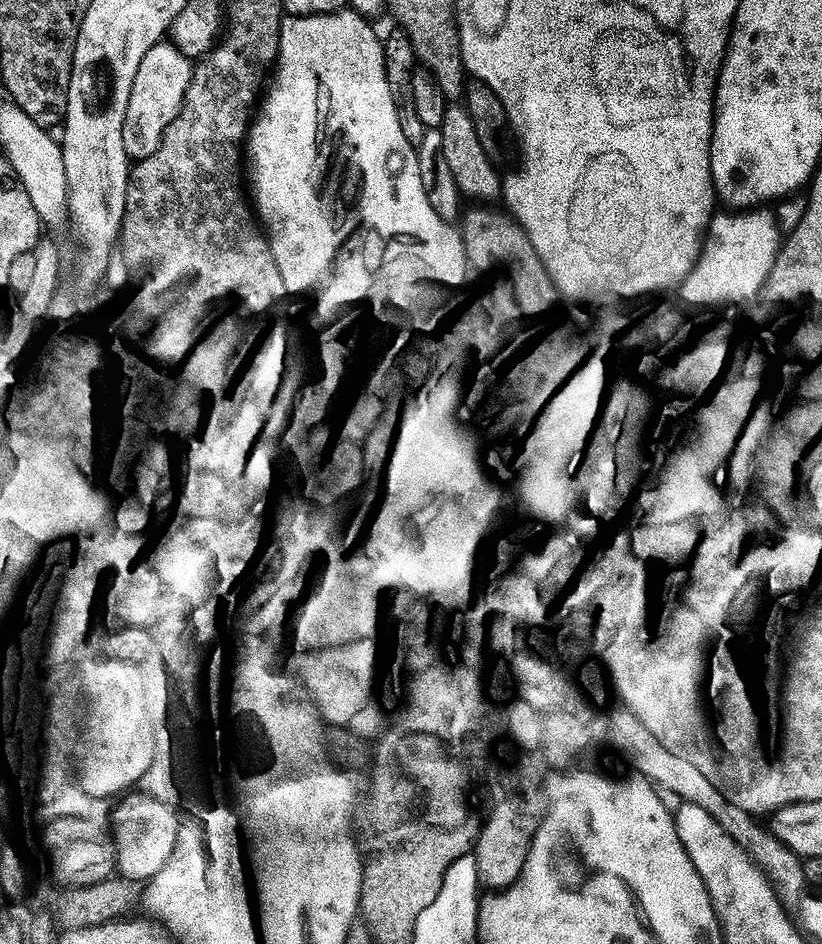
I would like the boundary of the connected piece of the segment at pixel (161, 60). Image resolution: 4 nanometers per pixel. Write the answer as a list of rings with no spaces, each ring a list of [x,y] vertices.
[[[161,42],[146,50],[138,65],[138,74],[134,74],[134,86],[130,86],[130,102],[126,102],[126,122],[122,122],[122,146],[129,161],[141,160],[158,150],[166,126],[174,122],[184,101],[193,67],[193,61],[181,54],[171,42]]]

